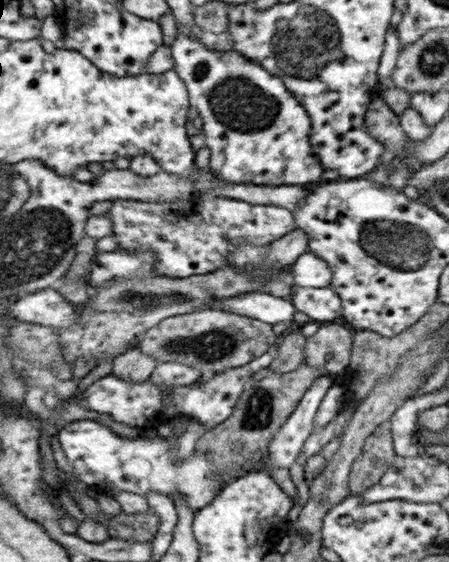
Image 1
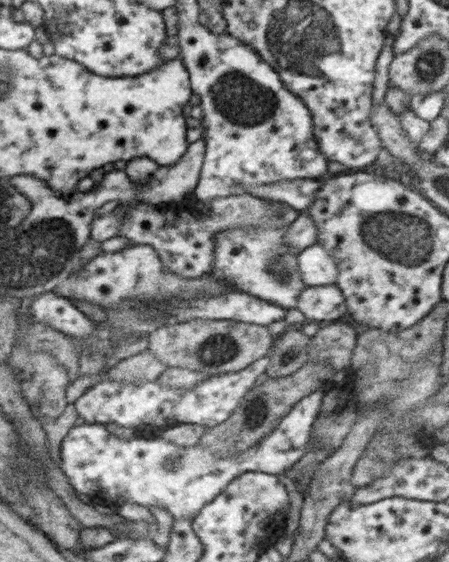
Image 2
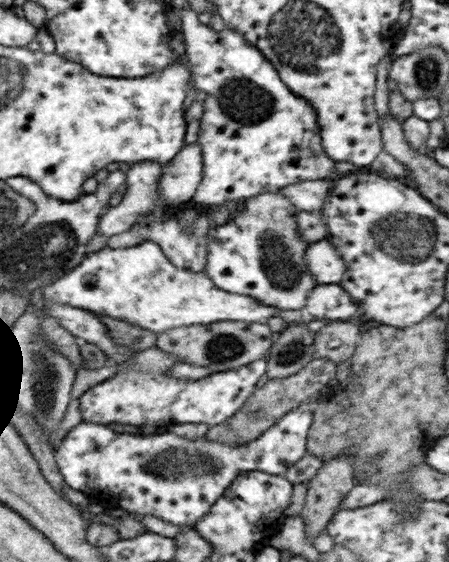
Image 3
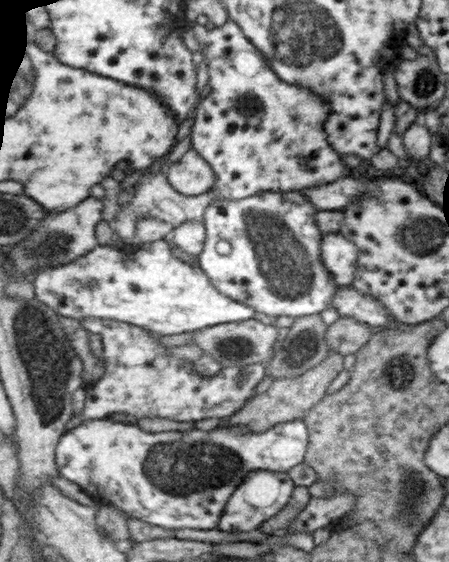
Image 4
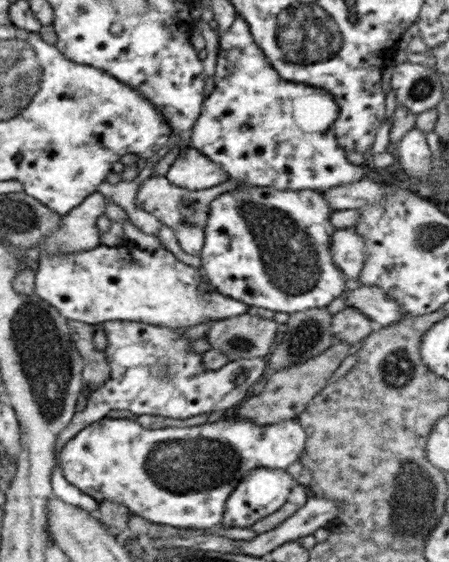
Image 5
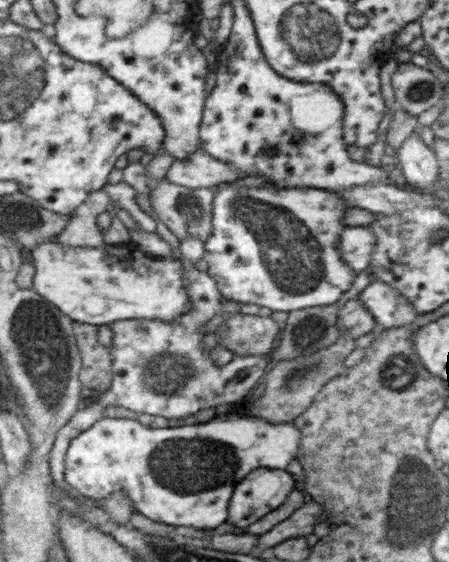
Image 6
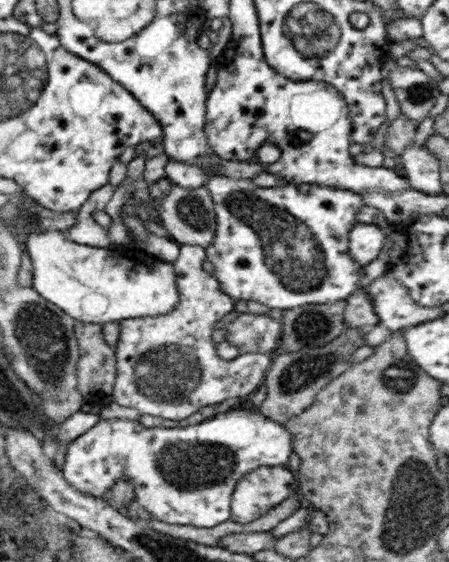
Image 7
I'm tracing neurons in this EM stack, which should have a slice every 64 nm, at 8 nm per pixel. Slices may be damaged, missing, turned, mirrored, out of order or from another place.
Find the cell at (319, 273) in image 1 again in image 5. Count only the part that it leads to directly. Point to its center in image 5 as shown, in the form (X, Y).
(347, 248)

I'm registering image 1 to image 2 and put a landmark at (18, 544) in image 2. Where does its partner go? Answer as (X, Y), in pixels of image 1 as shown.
(18, 531)

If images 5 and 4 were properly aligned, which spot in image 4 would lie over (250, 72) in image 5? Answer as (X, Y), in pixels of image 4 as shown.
(246, 72)

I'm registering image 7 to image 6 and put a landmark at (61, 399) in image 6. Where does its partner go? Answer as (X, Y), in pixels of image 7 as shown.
(61, 399)

